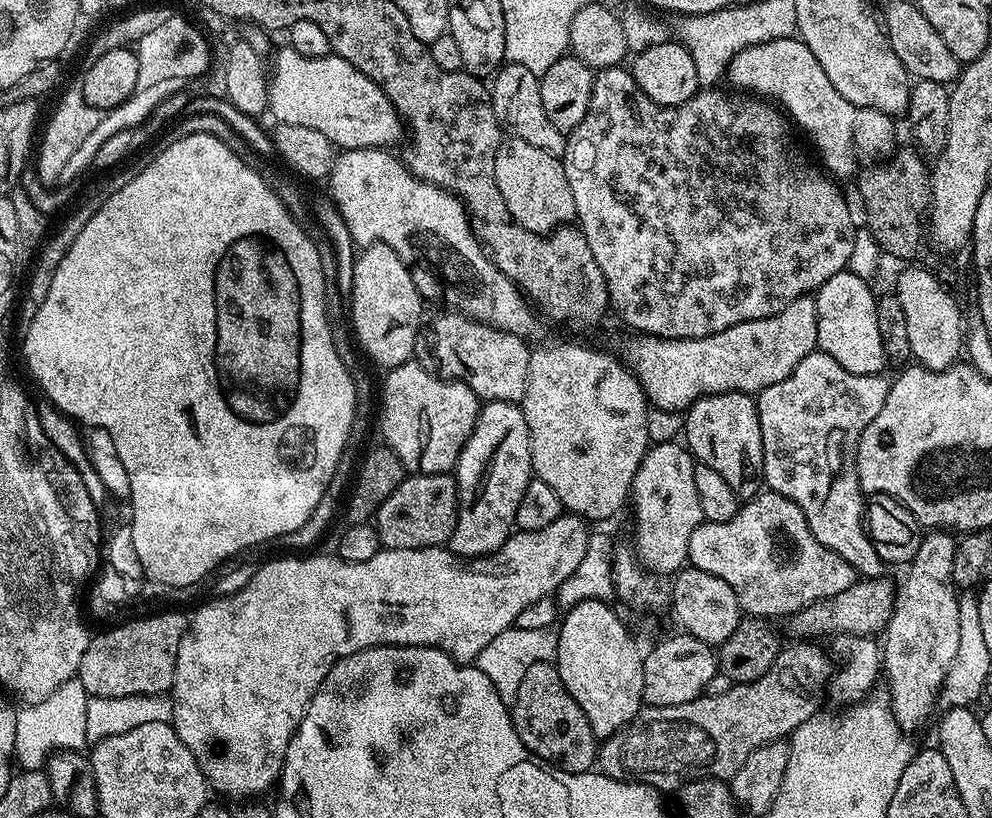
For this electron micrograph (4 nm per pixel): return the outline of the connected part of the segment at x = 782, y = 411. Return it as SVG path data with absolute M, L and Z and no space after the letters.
M822 351L810 353L794 370L790 370L790 378L782 378L782 382L774 382L774 386L764 388L755 397L758 410L758 422L762 430L762 466L764 467L763 483L767 491L777 492L802 510L814 538L822 542L834 554L838 554L861 577L883 577L886 565L882 557L874 550L872 539L866 531L864 509L865 497L860 491L860 483L856 477L854 457L856 444L860 436L878 418L878 410L882 410L882 402L886 402L886 394L890 383L889 377L881 374L850 374L830 354Z

